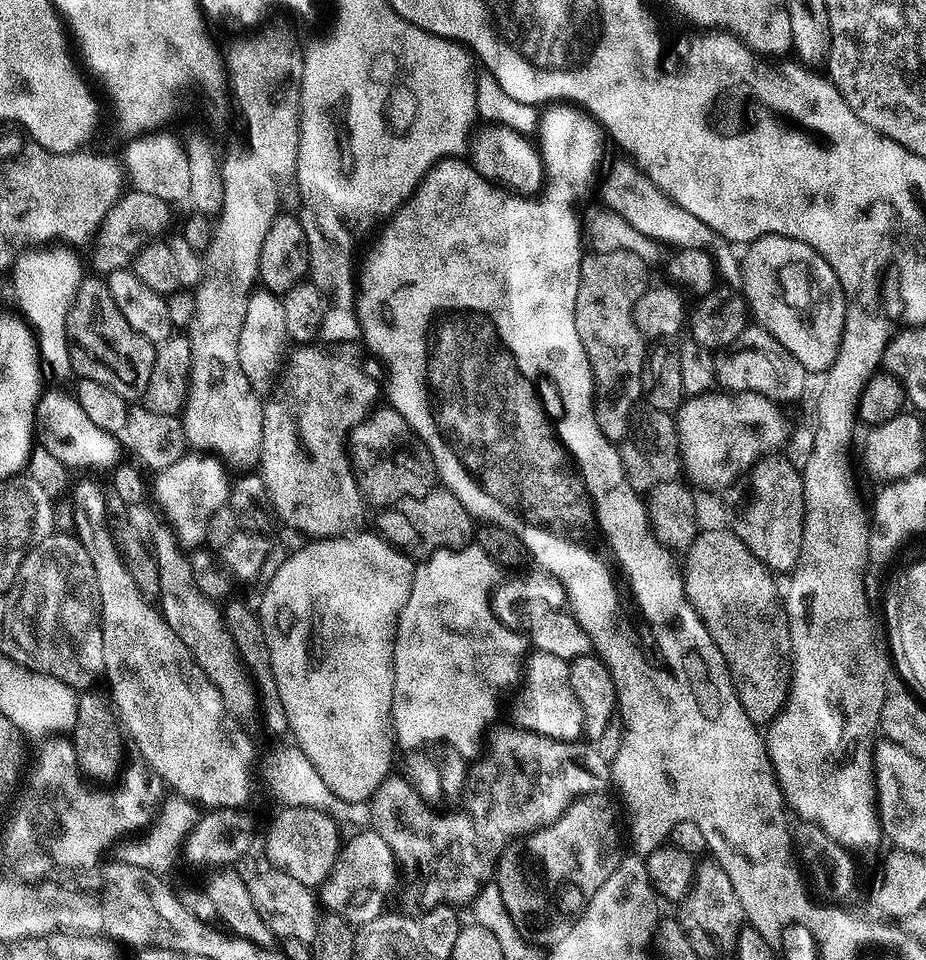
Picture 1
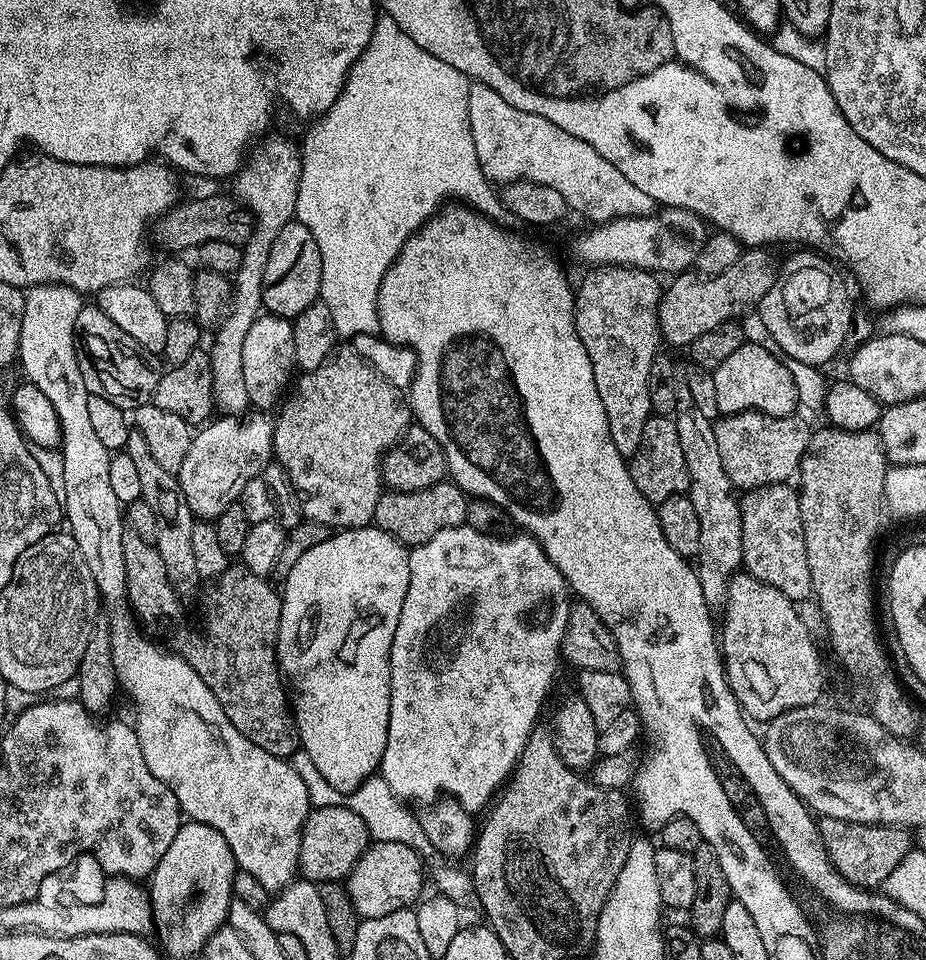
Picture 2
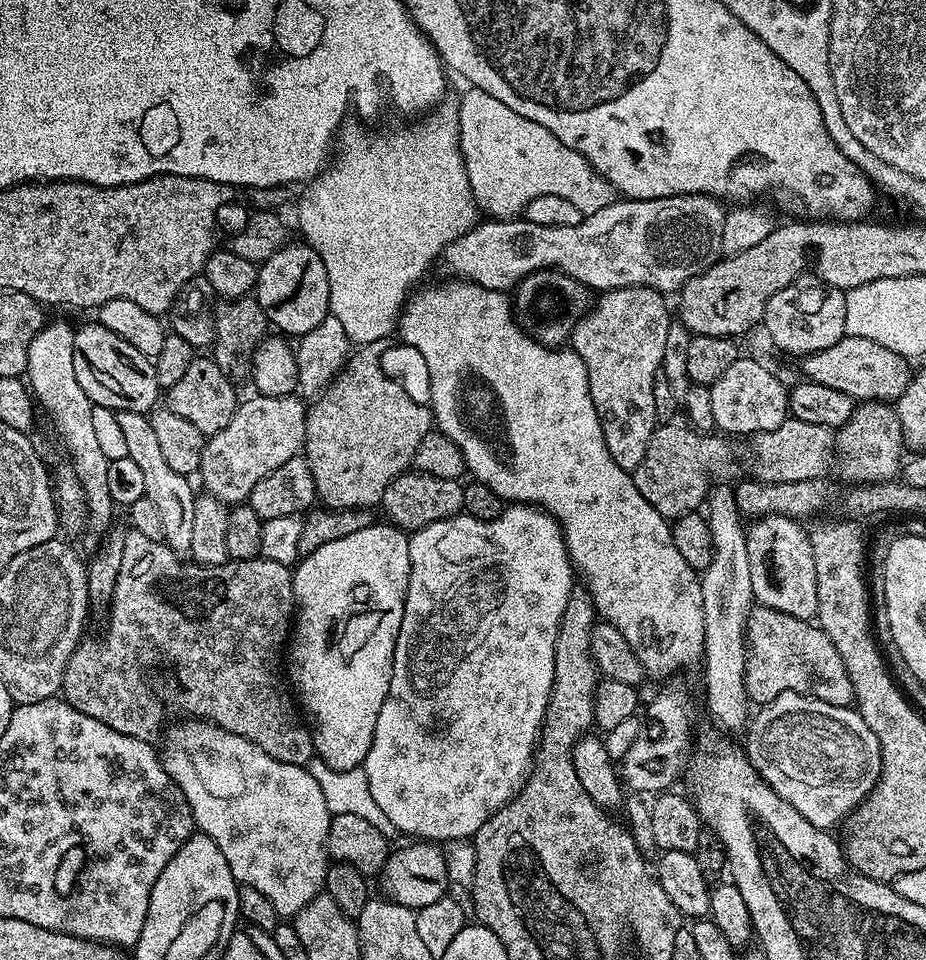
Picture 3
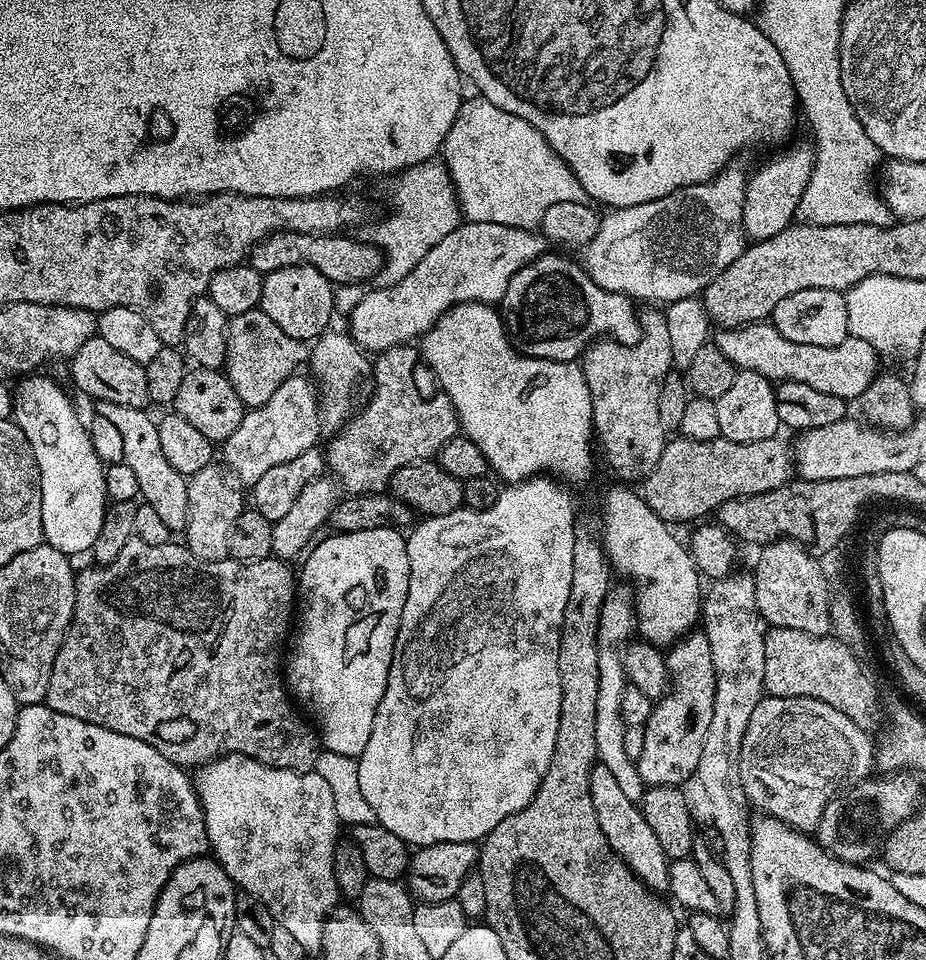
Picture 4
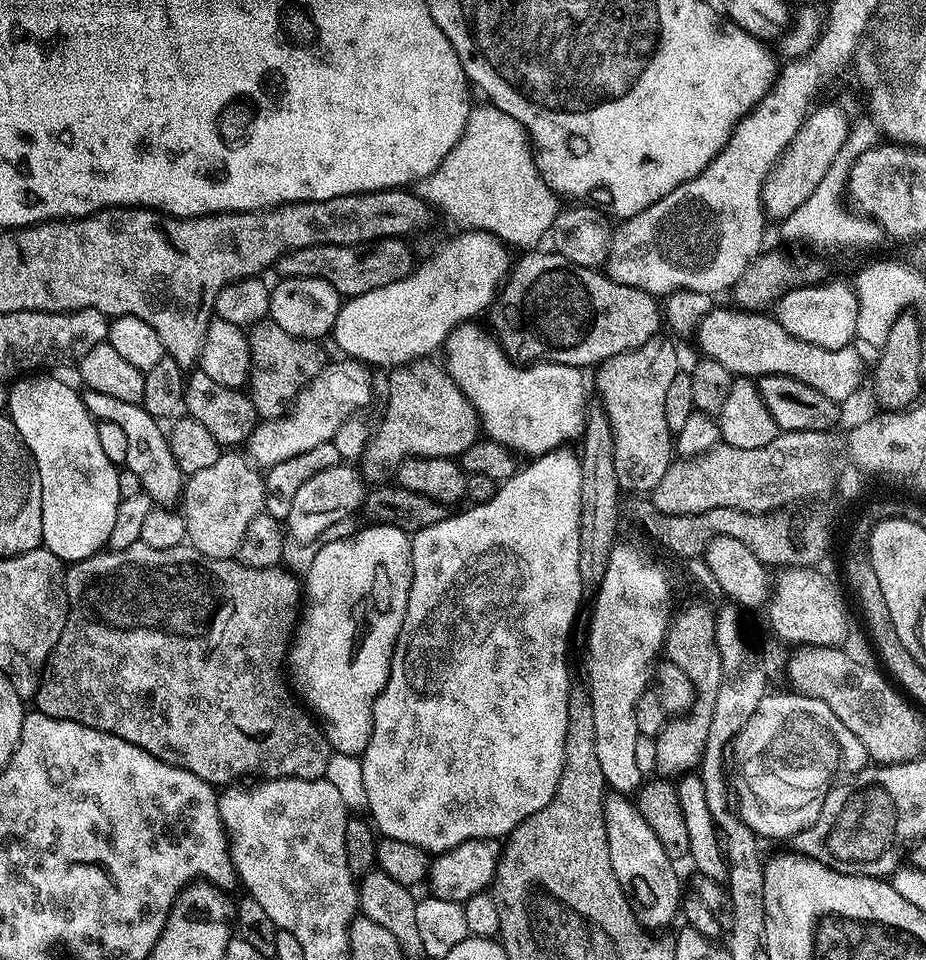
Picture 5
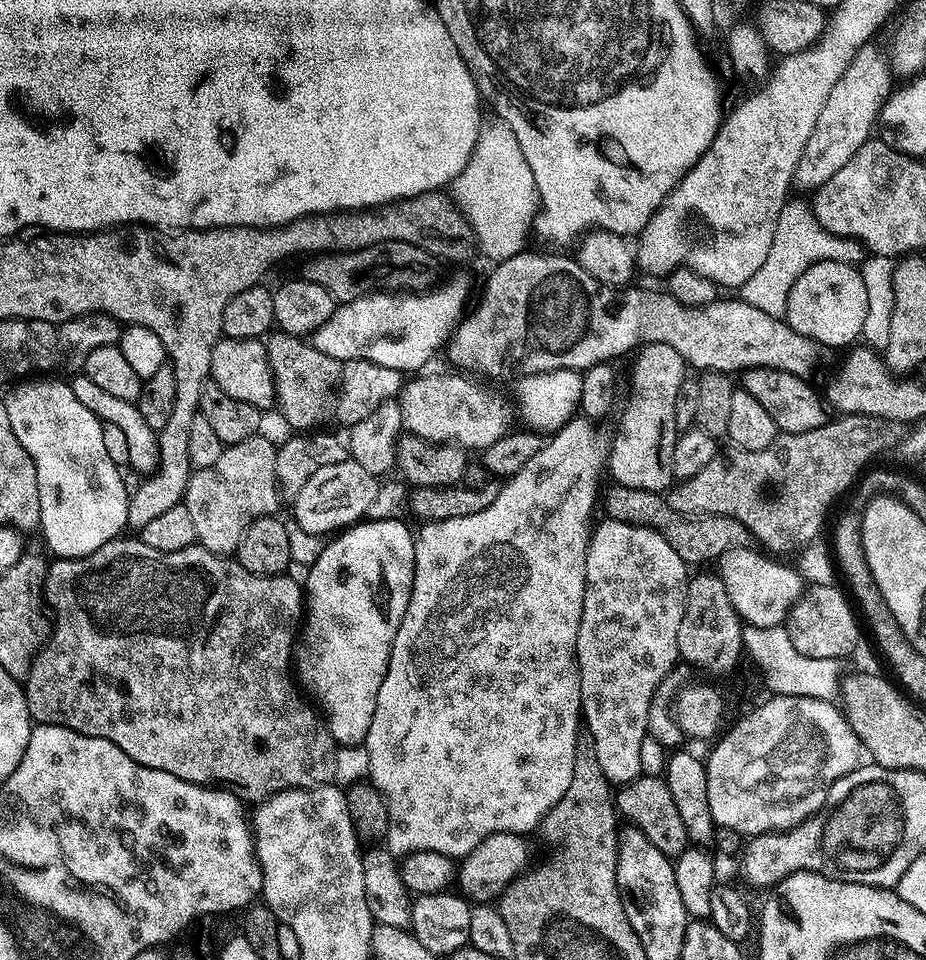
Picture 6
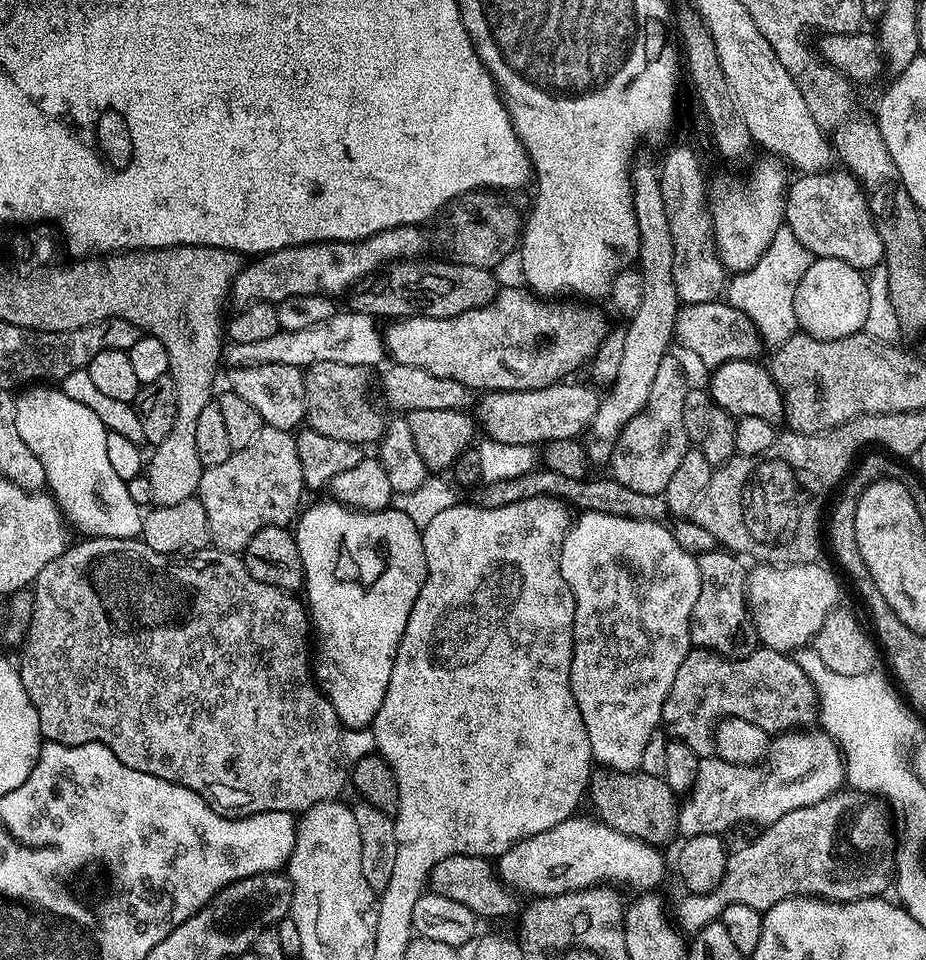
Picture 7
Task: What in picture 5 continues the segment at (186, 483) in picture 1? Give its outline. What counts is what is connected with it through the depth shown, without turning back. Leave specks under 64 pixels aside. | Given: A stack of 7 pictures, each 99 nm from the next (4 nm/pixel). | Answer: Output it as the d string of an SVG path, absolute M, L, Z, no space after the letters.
M344 358L341 361L341 364L325 363L324 369L296 397L294 407L287 414L278 420L257 423L252 437L246 441L246 448L259 465L271 466L313 446L335 441L336 431L342 422L346 422L346 418L355 412L363 412L369 407L373 369L359 360Z

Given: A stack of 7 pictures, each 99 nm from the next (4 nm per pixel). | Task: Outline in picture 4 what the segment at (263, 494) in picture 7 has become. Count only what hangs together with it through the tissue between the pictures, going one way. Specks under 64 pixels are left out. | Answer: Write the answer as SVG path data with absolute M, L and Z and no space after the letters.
M210 463L202 470L198 470L198 474L187 477L187 481L188 513L182 533L183 543L190 550L190 554L194 554L194 558L199 560L218 562L229 559L230 534L234 531L234 522L238 522L238 514L242 514L246 507L245 493L243 496L239 492L241 489L226 475L225 469L215 463Z

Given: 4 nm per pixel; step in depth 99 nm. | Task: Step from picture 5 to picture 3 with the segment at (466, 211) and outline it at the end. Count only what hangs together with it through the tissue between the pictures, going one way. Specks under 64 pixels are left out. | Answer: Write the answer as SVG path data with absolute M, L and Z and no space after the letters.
M470 86L466 90L457 105L460 153L476 205L483 213L495 219L514 218L535 198L560 197L589 216L616 199L612 184L596 174L584 156L558 141L550 130L516 114L481 88Z

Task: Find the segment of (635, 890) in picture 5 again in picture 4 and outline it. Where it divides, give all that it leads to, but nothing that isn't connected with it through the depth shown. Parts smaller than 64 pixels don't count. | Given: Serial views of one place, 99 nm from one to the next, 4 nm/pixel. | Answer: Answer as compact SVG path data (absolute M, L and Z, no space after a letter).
M599 762L593 764L590 774L590 798L594 802L594 814L598 814L598 826L602 826L602 834L606 834L606 842L615 850L616 855L626 862L626 866L643 884L652 889L657 894L668 892L668 865L670 863L668 855L658 846L658 838L654 835L654 830L650 830L650 825L646 823L646 818L642 814L639 804L632 804L630 798L618 786L617 780L610 774L610 770Z

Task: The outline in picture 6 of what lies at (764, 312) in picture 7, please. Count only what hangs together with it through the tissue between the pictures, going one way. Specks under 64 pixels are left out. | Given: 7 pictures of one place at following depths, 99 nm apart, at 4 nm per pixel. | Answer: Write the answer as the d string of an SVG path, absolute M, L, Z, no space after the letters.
M796 198L784 204L778 216L778 225L774 230L774 239L771 242L770 251L766 254L766 262L749 282L739 289L739 299L746 301L748 305L765 311L771 317L783 319L786 302L794 282L798 280L818 261L840 261L843 264L857 265L866 256L863 245L854 240L842 239L825 231L815 220L807 203L800 204Z

